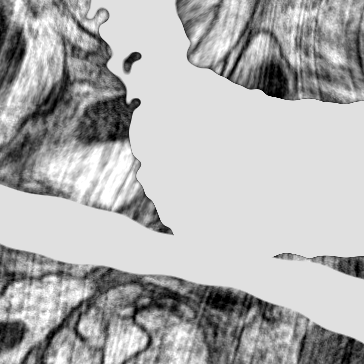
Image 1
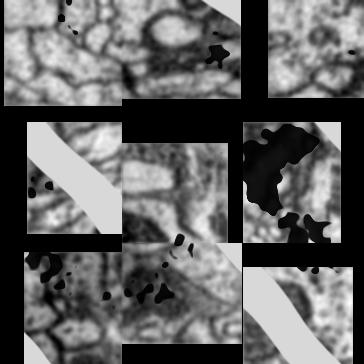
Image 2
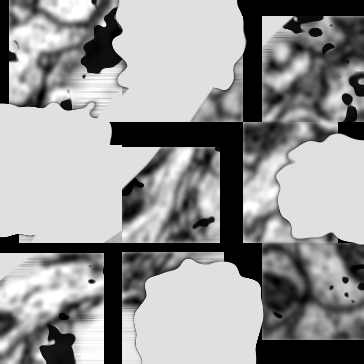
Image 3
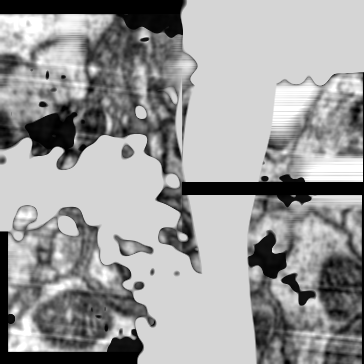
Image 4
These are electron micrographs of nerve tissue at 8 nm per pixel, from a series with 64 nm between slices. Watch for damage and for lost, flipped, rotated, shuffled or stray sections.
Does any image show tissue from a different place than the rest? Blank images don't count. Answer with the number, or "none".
2

